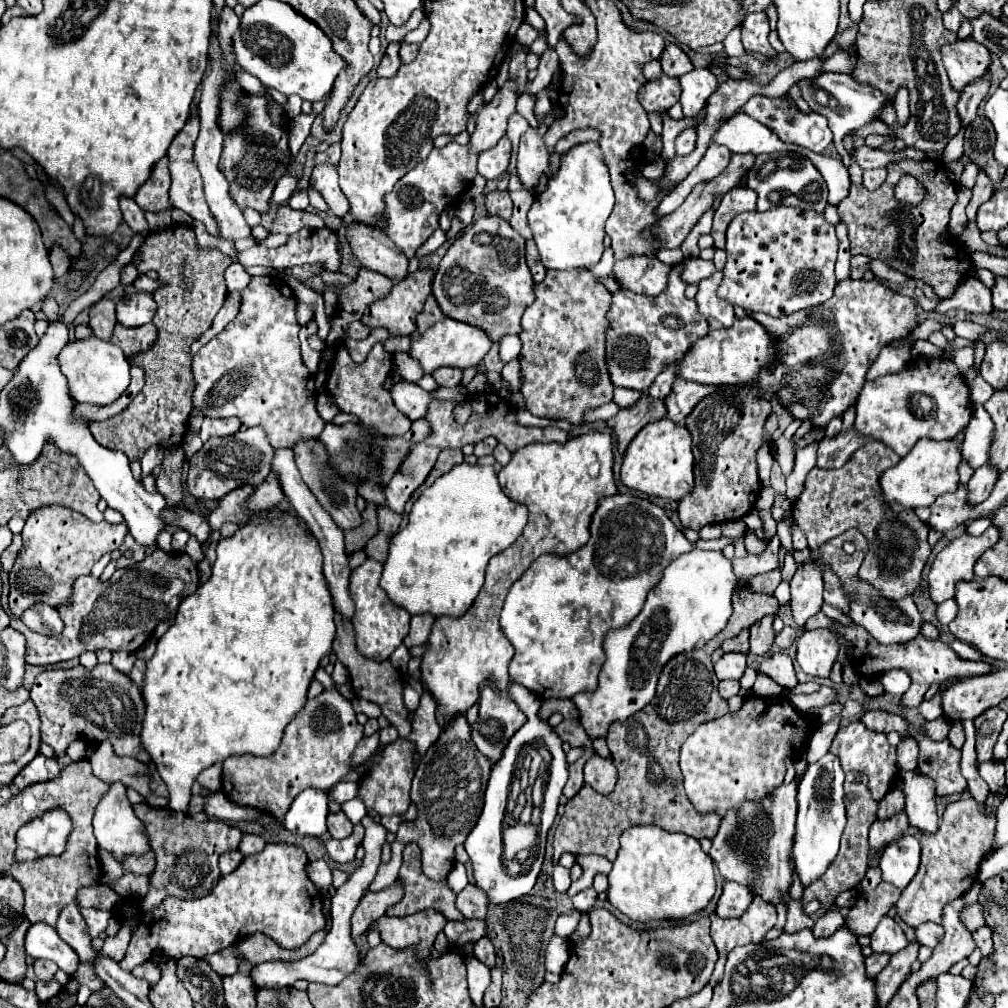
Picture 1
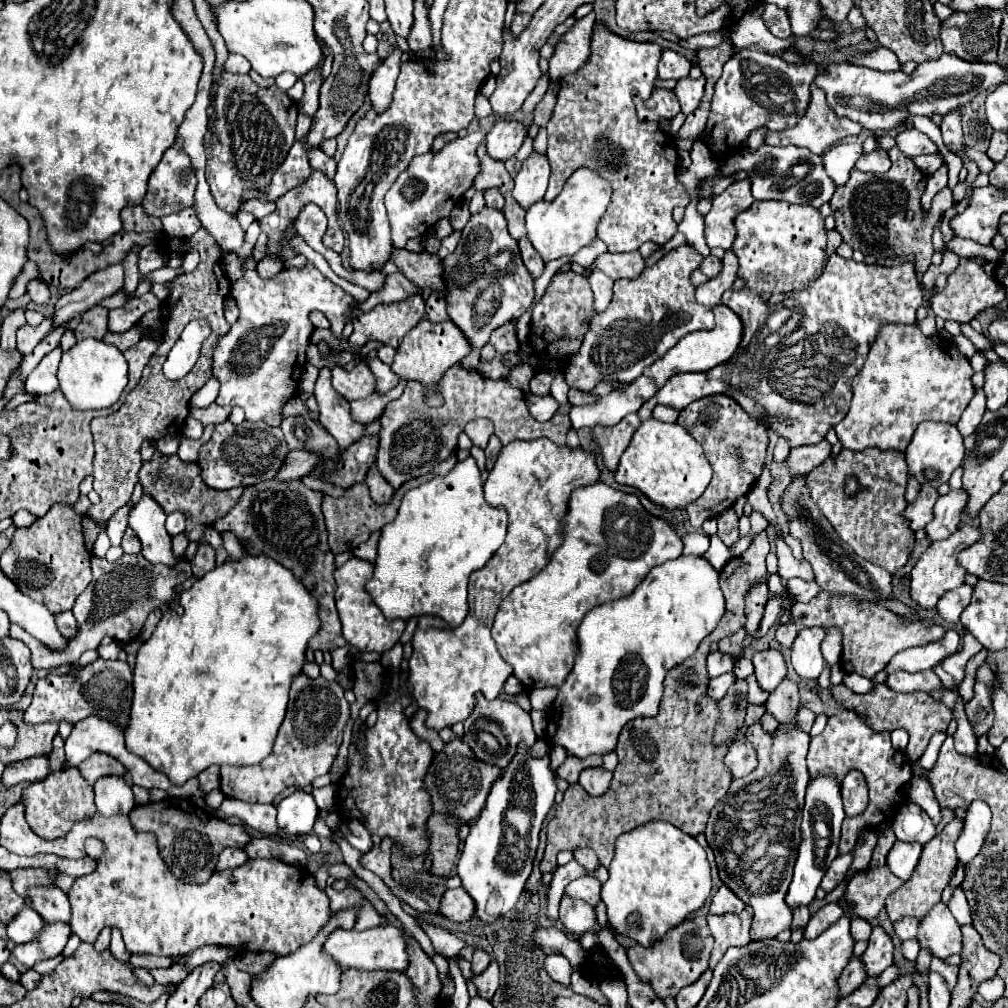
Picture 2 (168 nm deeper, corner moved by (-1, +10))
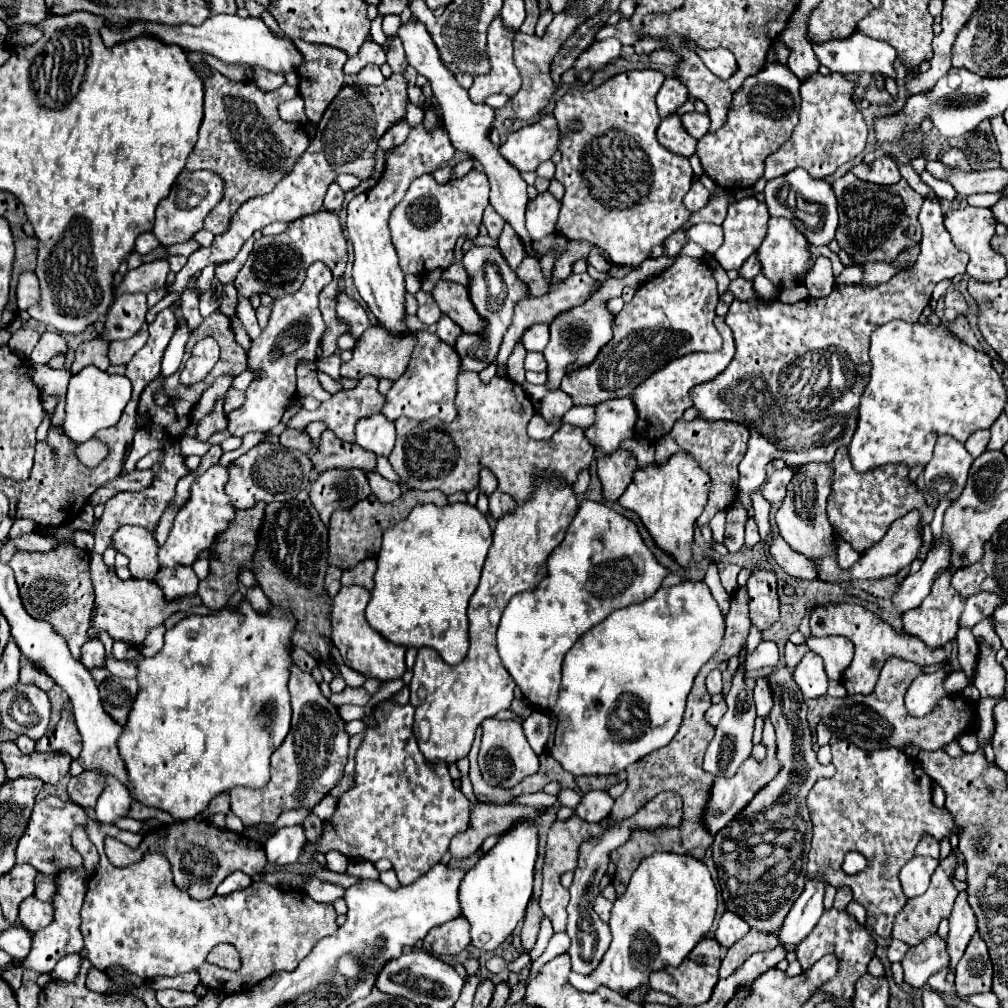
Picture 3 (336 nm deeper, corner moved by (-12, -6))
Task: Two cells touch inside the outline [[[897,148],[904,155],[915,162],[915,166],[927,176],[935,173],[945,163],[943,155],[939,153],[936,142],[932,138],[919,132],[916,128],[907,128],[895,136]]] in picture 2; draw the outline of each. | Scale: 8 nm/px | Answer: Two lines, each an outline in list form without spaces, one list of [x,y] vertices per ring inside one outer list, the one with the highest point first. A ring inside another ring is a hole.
[[[907,128],[903,132],[899,132],[895,136],[895,141],[897,141],[897,148],[908,158],[913,158],[914,156],[921,156],[921,154],[933,154],[939,153],[939,148],[937,148],[936,142],[932,138],[919,132],[916,128]]]
[[[940,153],[933,154],[921,154],[921,156],[914,156],[911,158],[915,162],[915,166],[921,170],[927,176],[935,173],[937,169],[941,168],[942,164],[945,163],[944,157]]]

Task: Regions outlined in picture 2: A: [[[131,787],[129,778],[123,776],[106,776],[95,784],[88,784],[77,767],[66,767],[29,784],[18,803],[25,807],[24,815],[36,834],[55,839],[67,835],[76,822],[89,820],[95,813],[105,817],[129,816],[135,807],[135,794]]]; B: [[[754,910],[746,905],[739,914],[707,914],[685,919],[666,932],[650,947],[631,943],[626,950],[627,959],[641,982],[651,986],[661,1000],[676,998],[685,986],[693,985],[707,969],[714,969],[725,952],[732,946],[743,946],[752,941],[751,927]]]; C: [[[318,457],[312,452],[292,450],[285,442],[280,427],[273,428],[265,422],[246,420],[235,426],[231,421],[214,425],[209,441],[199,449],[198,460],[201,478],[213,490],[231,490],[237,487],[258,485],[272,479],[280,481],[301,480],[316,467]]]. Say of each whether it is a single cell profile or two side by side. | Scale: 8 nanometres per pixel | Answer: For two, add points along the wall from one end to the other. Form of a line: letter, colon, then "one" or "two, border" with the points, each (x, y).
A: two, border (92, 784), (93, 803), (97, 812)
B: two, border (706, 917), (706, 924), (714, 940), (708, 960), (710, 968)
C: two, border (290, 451), (285, 456), (274, 478)

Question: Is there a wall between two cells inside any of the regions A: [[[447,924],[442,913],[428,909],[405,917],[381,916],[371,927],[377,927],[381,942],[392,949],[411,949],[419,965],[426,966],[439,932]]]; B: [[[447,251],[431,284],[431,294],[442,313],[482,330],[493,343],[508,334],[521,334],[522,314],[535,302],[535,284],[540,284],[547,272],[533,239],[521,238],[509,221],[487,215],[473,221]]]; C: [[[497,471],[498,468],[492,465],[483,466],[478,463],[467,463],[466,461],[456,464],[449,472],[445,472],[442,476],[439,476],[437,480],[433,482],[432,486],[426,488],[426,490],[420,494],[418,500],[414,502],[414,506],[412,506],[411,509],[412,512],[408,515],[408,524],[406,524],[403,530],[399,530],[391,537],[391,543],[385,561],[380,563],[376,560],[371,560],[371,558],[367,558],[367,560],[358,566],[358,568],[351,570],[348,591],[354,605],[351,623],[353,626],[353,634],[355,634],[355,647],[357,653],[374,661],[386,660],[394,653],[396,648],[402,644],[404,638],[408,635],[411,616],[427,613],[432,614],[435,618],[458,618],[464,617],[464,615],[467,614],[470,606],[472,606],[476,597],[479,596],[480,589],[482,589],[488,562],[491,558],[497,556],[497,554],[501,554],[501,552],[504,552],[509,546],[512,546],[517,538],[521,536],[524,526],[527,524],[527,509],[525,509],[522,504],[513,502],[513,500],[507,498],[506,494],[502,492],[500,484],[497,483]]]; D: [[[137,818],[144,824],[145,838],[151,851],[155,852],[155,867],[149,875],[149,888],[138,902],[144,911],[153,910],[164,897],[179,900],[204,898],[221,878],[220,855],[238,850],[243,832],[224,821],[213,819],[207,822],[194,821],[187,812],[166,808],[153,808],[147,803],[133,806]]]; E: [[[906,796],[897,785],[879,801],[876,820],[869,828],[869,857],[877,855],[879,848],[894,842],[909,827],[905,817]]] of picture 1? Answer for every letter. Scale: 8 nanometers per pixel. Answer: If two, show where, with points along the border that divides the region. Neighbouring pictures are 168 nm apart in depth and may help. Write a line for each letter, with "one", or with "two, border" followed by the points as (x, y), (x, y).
A: one
B: two, border (526, 240), (524, 243), (525, 262), (535, 283)
C: two, border (383, 563), (378, 580), (380, 588), (393, 604), (405, 609), (411, 615)
D: one
E: two, border (903, 811), (901, 810), (887, 819), (876, 819)

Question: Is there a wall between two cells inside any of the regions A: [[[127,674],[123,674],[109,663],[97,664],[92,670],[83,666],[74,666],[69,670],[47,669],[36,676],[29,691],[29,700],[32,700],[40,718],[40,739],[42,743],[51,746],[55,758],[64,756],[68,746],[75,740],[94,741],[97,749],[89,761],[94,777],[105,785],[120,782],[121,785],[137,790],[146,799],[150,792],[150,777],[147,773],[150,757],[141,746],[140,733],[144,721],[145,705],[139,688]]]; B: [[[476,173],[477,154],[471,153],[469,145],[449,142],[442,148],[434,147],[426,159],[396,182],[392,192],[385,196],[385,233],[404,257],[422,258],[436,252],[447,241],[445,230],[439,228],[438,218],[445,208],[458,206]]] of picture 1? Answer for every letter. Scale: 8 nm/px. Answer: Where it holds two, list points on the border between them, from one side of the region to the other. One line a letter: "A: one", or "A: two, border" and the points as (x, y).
A: two, border (97, 744), (105, 740), (118, 755), (133, 757), (147, 765)
B: two, border (438, 226), (416, 250), (415, 255)

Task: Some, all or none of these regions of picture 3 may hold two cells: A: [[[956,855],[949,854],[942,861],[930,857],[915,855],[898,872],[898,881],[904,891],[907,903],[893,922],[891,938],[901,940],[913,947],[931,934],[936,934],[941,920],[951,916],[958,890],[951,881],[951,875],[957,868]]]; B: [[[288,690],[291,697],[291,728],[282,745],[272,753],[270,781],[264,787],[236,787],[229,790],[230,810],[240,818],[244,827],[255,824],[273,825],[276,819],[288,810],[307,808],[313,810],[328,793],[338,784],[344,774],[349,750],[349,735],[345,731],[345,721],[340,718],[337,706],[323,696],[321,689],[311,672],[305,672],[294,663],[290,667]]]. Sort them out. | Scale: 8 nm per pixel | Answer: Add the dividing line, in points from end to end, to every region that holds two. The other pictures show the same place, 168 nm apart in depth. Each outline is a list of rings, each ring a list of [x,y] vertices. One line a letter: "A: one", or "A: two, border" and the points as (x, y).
A: two, border (939, 861), (929, 877), (929, 884), (925, 890), (921, 894), (907, 899)
B: one

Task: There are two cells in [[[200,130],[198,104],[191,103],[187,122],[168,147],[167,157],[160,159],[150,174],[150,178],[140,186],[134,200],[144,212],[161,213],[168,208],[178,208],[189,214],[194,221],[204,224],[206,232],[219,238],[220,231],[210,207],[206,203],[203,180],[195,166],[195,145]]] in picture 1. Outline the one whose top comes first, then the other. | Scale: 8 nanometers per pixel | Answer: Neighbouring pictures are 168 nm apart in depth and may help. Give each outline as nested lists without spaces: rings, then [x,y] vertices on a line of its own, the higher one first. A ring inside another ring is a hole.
[[[191,103],[187,122],[180,133],[177,134],[173,142],[168,147],[167,157],[169,160],[169,170],[171,175],[171,187],[169,190],[169,199],[174,208],[178,208],[189,214],[194,221],[204,224],[206,232],[212,237],[219,238],[220,231],[216,219],[214,218],[210,207],[206,203],[204,195],[203,180],[200,171],[195,166],[195,145],[200,130],[200,116],[198,104]]]
[[[168,157],[160,159],[150,174],[150,178],[140,186],[134,200],[144,212],[161,213],[173,208],[169,199],[171,175]]]

